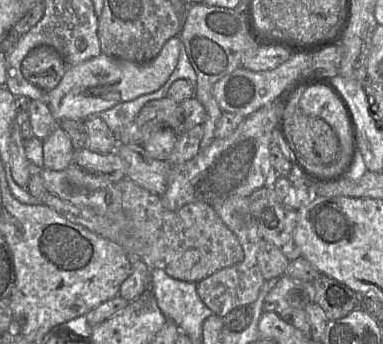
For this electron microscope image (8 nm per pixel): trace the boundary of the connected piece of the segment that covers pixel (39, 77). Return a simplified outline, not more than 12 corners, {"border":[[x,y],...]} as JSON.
{"border":[[49,46],[32,49],[21,72],[36,87],[50,91],[68,68]]}

